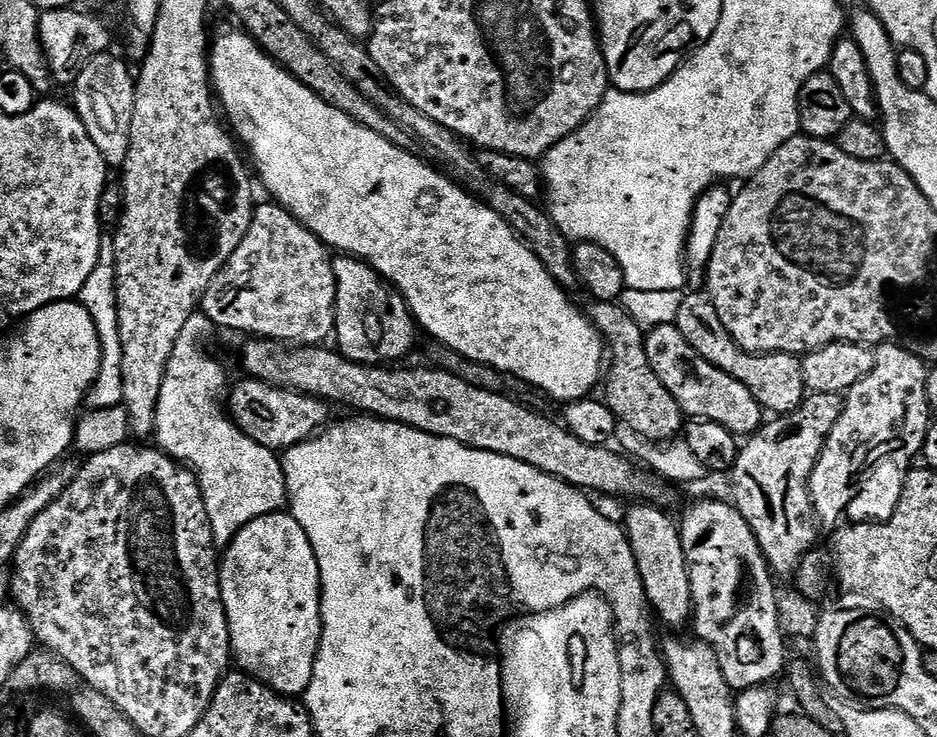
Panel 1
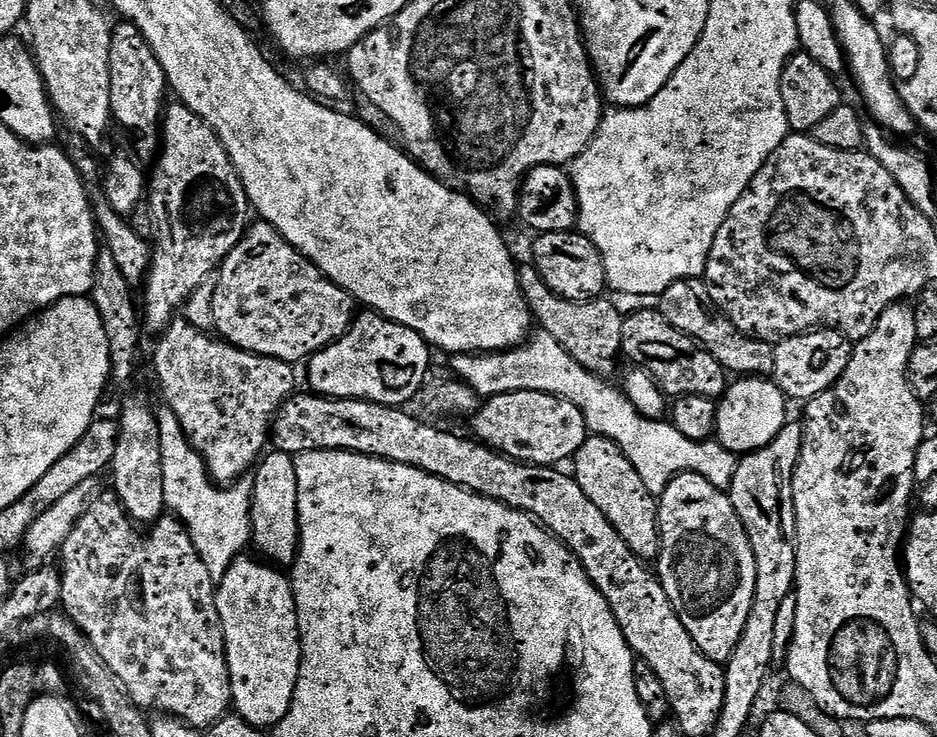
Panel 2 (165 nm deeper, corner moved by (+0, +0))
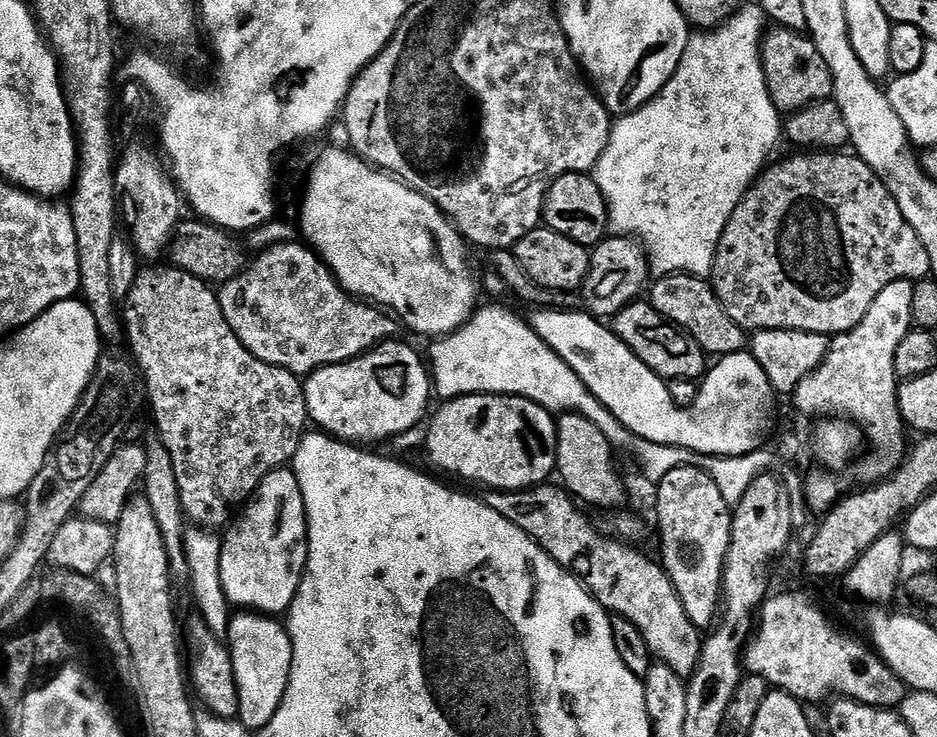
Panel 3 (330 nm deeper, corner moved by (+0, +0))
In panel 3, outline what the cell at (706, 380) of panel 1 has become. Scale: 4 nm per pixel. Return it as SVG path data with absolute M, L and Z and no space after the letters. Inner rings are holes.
M633 302L628 304L617 316L611 317L610 327L618 339L626 342L639 360L646 362L665 381L678 379L699 381L706 372L706 353L694 337L669 324L651 303Z

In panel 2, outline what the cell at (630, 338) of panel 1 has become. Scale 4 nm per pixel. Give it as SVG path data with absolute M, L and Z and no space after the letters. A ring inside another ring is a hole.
M535 265L519 267L520 287L533 311L535 321L547 335L555 338L575 360L596 376L612 378L616 372L616 359L626 340L626 318L608 298L591 301L563 299L554 294L541 278Z

